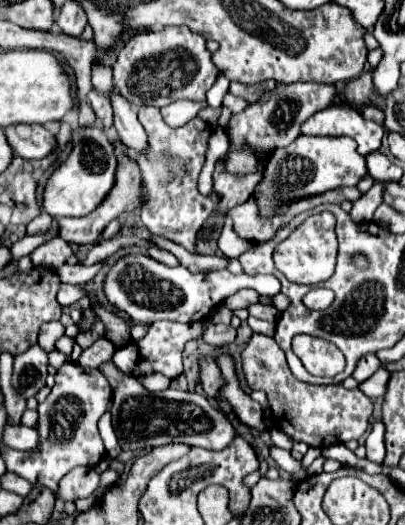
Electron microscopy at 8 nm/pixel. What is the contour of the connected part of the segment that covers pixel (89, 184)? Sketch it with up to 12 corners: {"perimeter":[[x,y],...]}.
{"perimeter":[[98,127],[46,183],[50,217],[84,217],[116,179],[112,143]]}

